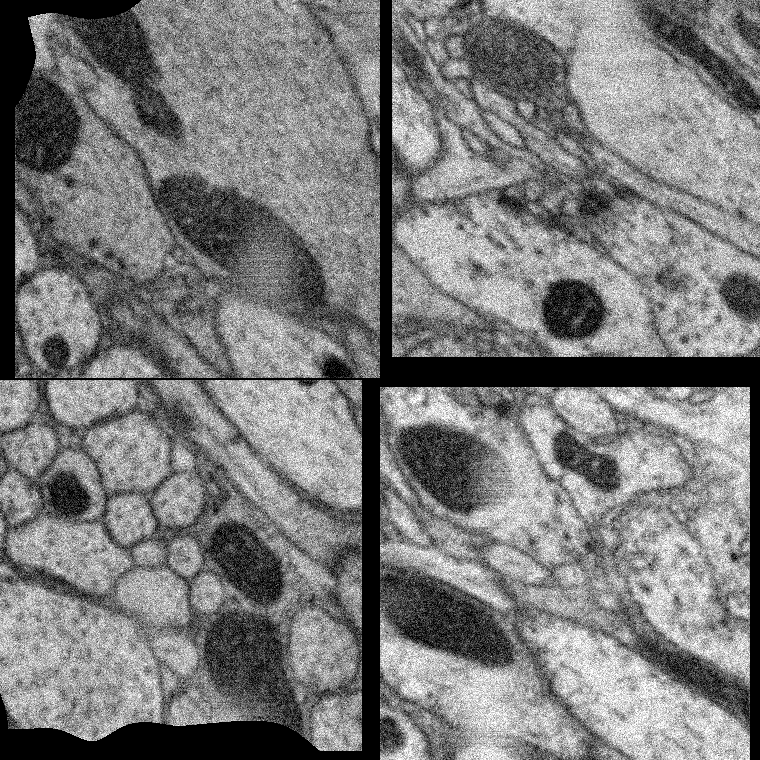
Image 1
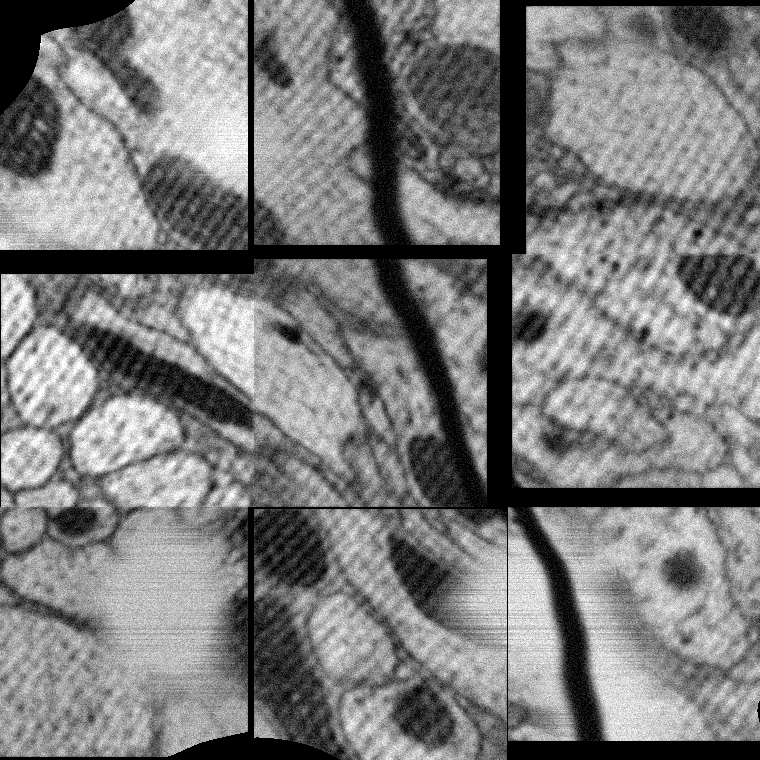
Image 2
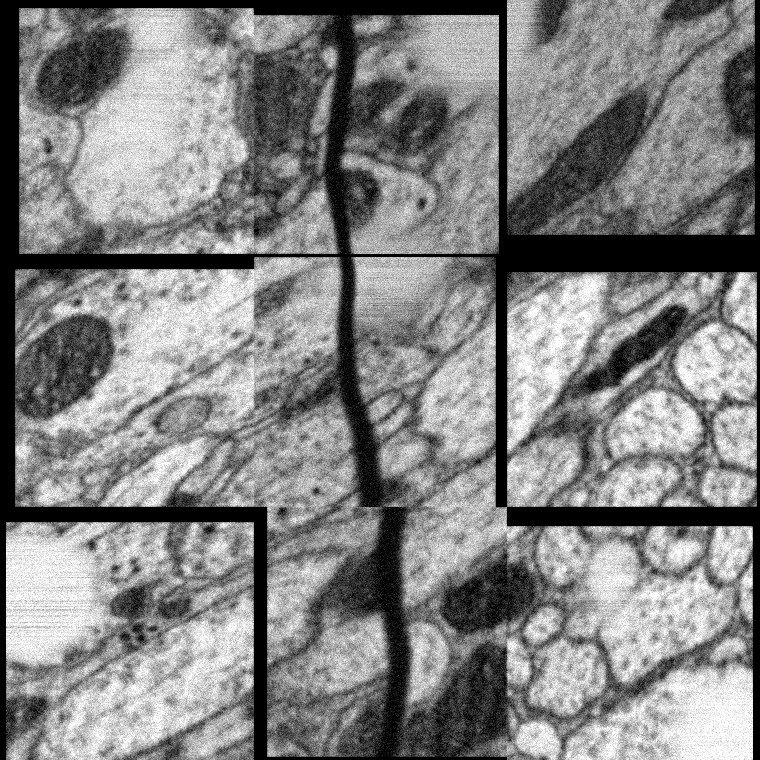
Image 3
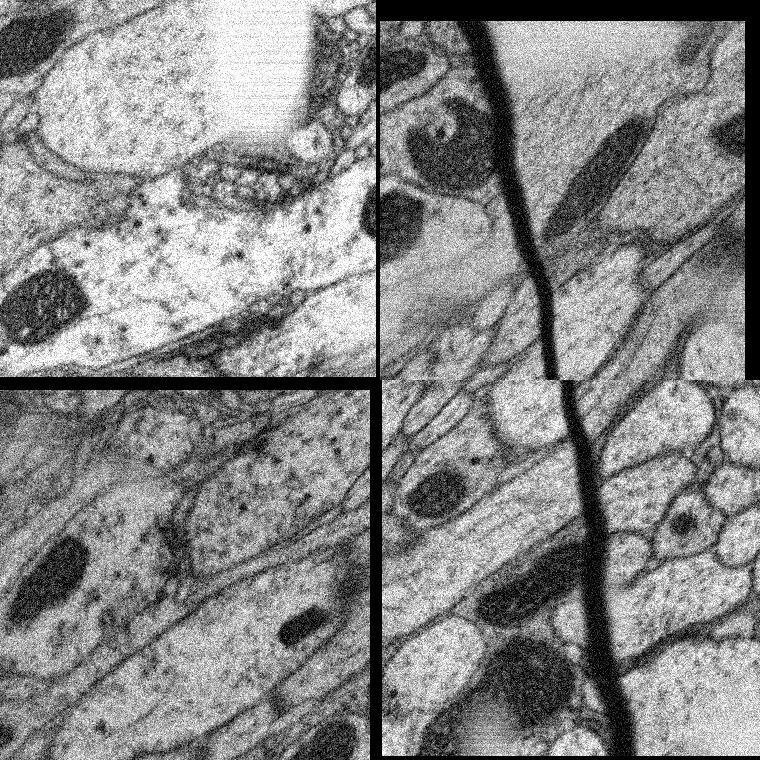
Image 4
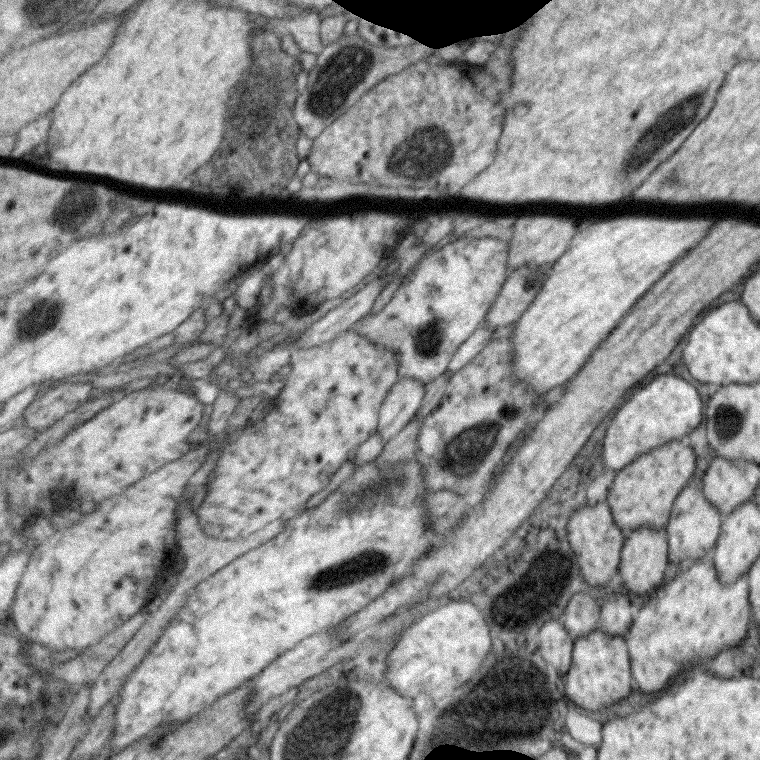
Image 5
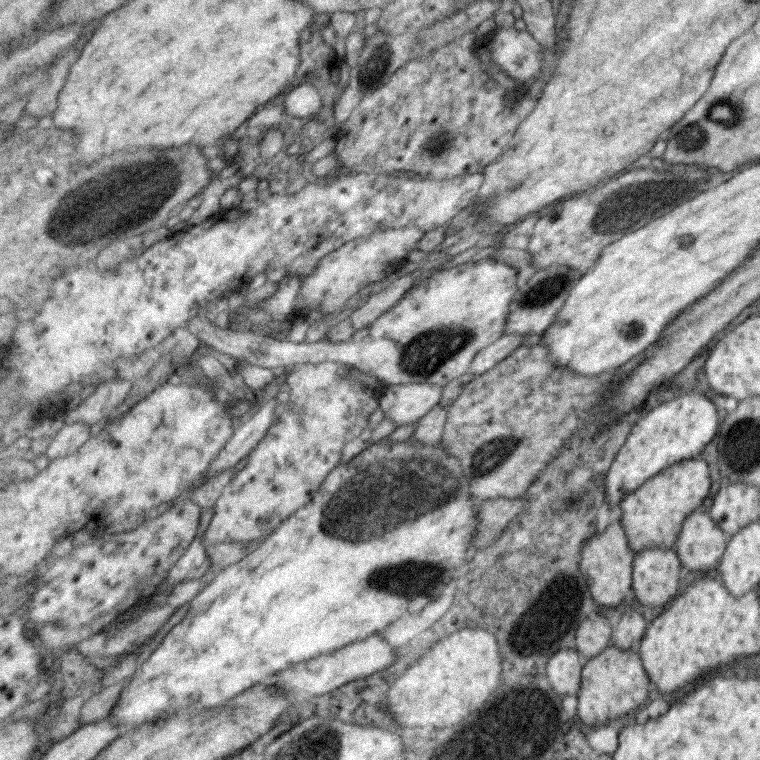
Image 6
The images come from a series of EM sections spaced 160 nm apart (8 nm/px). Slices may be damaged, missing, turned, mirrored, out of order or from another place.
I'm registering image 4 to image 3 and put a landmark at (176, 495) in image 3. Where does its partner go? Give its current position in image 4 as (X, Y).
(157, 465)

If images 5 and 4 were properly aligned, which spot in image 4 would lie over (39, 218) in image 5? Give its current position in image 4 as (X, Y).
(25, 211)

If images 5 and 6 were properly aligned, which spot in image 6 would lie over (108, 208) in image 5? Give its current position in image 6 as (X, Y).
(103, 223)

